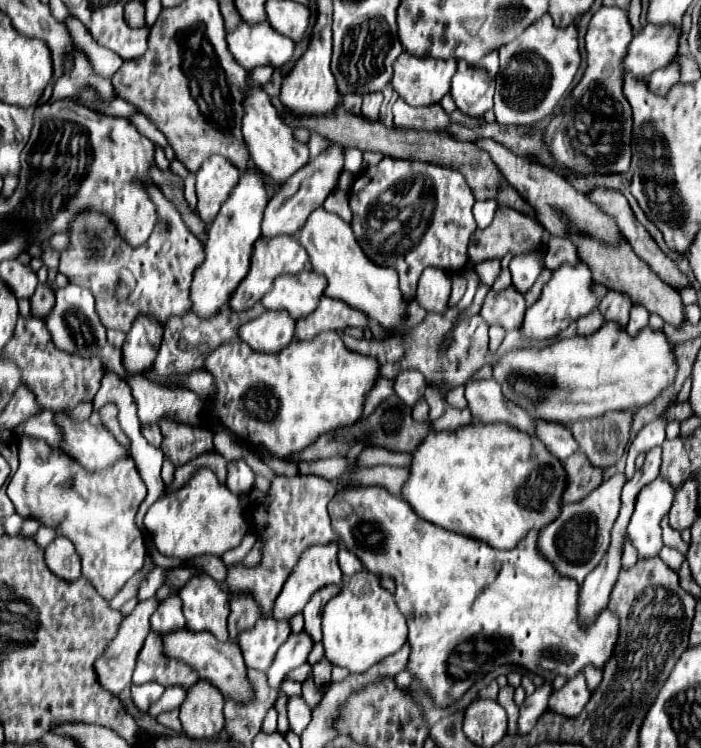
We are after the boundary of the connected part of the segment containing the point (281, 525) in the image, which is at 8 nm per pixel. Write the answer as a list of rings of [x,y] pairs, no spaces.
[[[277,474],[269,490],[269,502],[263,506],[249,508],[249,524],[263,542],[263,552],[265,552],[263,560],[255,568],[245,568],[241,564],[229,566],[227,584],[231,592],[253,594],[253,598],[261,602],[263,612],[269,616],[277,594],[285,584],[285,578],[289,576],[289,570],[297,564],[301,552],[313,544],[339,542],[327,514],[327,504],[337,491],[338,486],[334,481],[313,474],[297,474],[297,476]]]

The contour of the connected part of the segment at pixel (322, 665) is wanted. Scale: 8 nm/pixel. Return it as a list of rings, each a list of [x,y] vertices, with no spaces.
[[[325,658],[319,660],[317,664],[313,664],[313,678],[315,678],[315,682],[323,682],[323,690],[331,684],[331,666]]]

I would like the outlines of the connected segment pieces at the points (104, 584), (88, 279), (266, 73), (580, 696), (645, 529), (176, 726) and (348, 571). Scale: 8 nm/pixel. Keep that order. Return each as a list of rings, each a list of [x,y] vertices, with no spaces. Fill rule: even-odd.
[[[21,438],[19,470],[7,486],[7,496],[19,516],[37,518],[43,526],[55,528],[57,536],[73,542],[83,564],[83,576],[107,600],[143,568],[145,544],[133,518],[147,496],[147,488],[133,458],[121,458],[101,472],[89,472],[45,440]]]
[[[151,182],[143,184],[157,208],[157,224],[143,246],[129,246],[103,212],[85,210],[71,220],[67,230],[69,246],[59,256],[59,272],[65,274],[71,284],[85,286],[95,296],[95,312],[99,314],[101,324],[121,332],[127,332],[139,314],[149,314],[159,322],[165,322],[169,316],[189,312],[193,272],[205,260],[203,244],[183,224],[179,210],[167,202],[157,186]],[[129,272],[135,278],[133,286],[129,284]]]
[[[257,66],[249,72],[249,78],[257,84],[257,86],[263,86],[271,80],[271,74],[273,74],[273,68],[271,66]]]
[[[583,674],[573,678],[573,682],[565,682],[563,688],[551,694],[549,698],[549,710],[555,714],[561,714],[565,718],[577,718],[585,704],[589,702],[591,692],[585,684]]]
[[[657,478],[641,490],[637,496],[635,512],[629,524],[629,538],[639,550],[639,558],[657,556],[661,550],[661,520],[669,512],[673,502],[673,486]]]
[[[171,710],[171,712],[163,712],[157,716],[157,722],[175,730],[175,732],[181,732],[181,722],[179,722],[179,710]]]
[[[339,544],[337,560],[339,560],[339,568],[341,568],[341,572],[343,572],[345,578],[349,578],[349,576],[353,576],[355,572],[363,570],[363,564],[359,562],[359,558],[355,558],[343,544]]]

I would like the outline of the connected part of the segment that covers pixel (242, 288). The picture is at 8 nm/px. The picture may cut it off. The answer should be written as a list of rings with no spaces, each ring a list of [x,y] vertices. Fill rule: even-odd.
[[[261,236],[255,242],[251,268],[249,268],[247,276],[243,278],[243,282],[231,294],[229,304],[233,306],[233,310],[247,310],[269,292],[269,286],[273,286],[273,278],[277,278],[279,274],[297,274],[301,270],[311,270],[311,262],[309,262],[305,248],[301,246],[301,242],[295,236],[273,236],[273,238]]]

